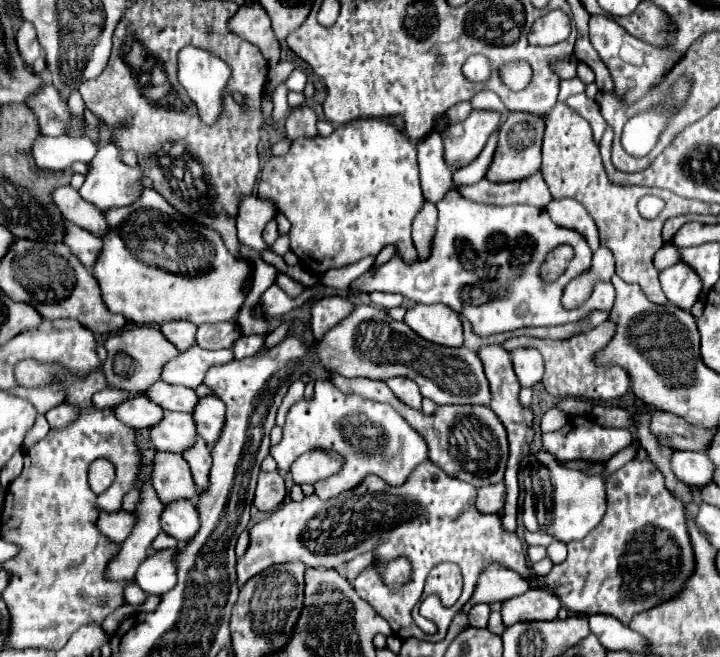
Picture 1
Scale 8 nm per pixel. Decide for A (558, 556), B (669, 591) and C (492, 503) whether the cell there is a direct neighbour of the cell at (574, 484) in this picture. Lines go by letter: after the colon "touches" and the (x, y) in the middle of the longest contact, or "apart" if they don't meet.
A: touches (560, 541)
B: touches (606, 503)
C: apart

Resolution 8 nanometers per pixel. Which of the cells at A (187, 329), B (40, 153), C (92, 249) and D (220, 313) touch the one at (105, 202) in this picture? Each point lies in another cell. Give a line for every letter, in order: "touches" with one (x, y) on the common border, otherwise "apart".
A: apart
B: touches (95, 155)
C: apart
D: touches (127, 206)

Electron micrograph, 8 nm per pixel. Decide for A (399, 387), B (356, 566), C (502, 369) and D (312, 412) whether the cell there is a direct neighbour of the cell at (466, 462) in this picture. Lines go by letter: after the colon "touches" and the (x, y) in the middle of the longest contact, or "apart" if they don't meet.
A: touches (399, 398)
B: apart
C: touches (507, 438)
D: touches (388, 405)

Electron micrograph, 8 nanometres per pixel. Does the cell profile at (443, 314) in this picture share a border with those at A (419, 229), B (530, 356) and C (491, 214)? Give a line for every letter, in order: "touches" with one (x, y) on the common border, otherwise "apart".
A: apart
B: apart
C: touches (439, 302)

